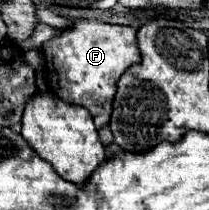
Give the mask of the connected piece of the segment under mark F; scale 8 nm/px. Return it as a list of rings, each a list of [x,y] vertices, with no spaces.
[[[77,21],[69,31],[65,31],[61,37],[51,39],[49,43],[45,43],[41,47],[45,61],[47,61],[47,69],[49,75],[47,83],[51,87],[51,91],[61,97],[67,103],[77,103],[83,105],[91,117],[95,119],[97,127],[103,127],[109,123],[111,117],[111,99],[115,95],[115,83],[119,79],[119,75],[131,65],[139,61],[139,49],[137,49],[137,39],[135,39],[137,29],[135,27],[125,27],[125,25],[109,25],[109,23],[101,23],[101,21]]]

